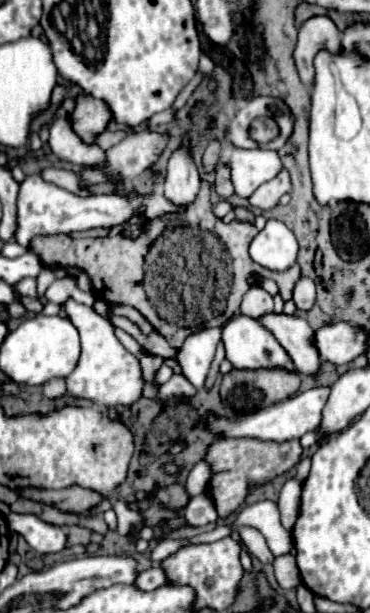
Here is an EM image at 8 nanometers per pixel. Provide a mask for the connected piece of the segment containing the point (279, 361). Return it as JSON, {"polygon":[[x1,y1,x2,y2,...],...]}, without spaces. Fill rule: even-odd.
{"polygon":[[245,315,235,317,223,329,223,343,227,351,227,359,233,363,235,369,287,369,295,371,295,365,287,351,277,343,269,329,265,329,259,321,247,319]]}

